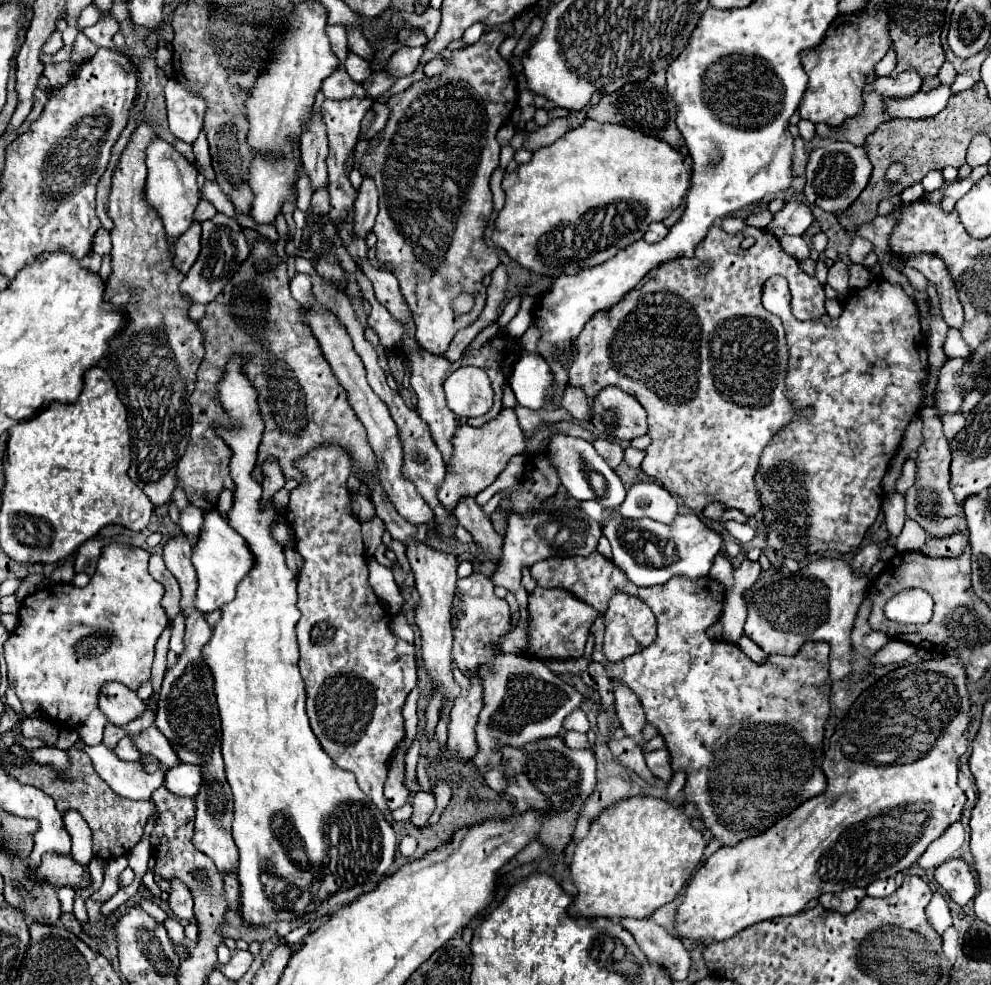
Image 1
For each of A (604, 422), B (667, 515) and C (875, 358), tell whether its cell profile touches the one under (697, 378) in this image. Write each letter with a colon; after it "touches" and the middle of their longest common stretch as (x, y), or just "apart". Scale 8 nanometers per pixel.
A: touches (630, 395)
B: touches (669, 491)
C: touches (784, 327)

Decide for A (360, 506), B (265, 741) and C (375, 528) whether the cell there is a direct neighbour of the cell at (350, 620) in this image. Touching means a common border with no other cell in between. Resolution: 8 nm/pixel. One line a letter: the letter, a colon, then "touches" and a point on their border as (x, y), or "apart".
A: touches (352, 509)
B: touches (309, 719)
C: touches (362, 541)

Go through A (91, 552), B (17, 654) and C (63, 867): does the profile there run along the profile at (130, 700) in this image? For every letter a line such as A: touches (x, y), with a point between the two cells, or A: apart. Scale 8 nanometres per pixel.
A: apart
B: touches (114, 681)
C: apart

